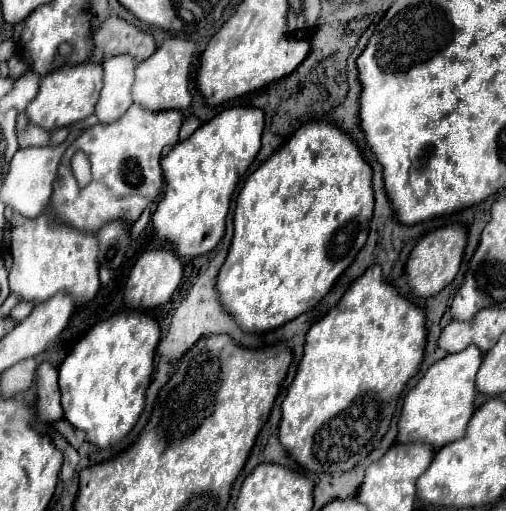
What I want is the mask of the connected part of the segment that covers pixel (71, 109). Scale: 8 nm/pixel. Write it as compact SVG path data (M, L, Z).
M80 63L80 65L64 65L50 71L40 81L38 95L26 107L28 123L38 125L46 131L56 127L70 127L76 121L82 121L94 113L94 105L98 101L98 93L102 89L102 65L100 63Z

